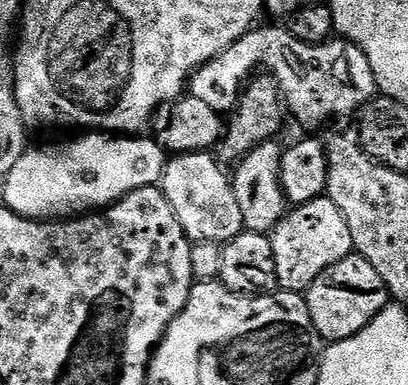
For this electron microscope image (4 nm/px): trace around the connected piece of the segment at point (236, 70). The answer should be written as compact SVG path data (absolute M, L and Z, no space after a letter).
M259 25L246 31L225 53L198 67L189 80L189 94L217 112L230 113L239 101L241 88L262 69L279 83L290 118L292 115L303 127L319 127L334 115L354 116L376 98L373 65L369 65L369 57L360 47L346 41L297 41L286 26L271 26L275 27Z

